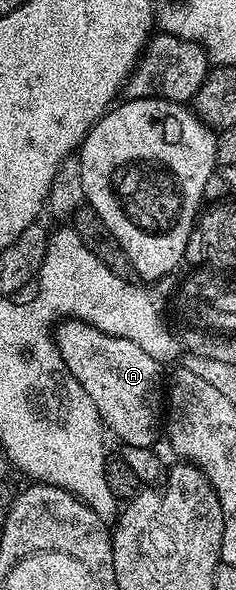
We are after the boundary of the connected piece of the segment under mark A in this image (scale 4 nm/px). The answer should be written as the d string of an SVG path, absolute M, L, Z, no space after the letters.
M66 318L65 321L59 322L53 330L53 335L69 373L84 388L92 403L96 404L103 426L109 432L111 430L122 441L123 446L151 448L157 437L160 437L160 426L164 415L164 401L158 387L161 364L136 346L134 340L110 336L74 318Z

